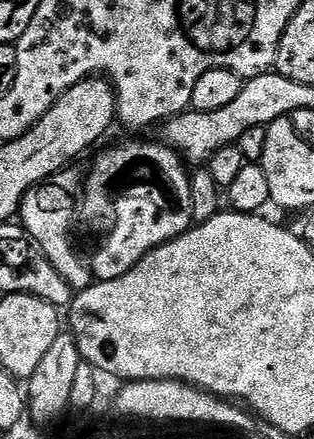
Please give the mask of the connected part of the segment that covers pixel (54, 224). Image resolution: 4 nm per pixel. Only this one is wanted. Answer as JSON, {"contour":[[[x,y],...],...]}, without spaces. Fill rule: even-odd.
{"contour":[[[44,183],[23,196],[21,221],[35,244],[43,250],[53,267],[57,267],[57,271],[71,285],[72,290],[87,289],[93,283],[91,266],[87,264],[77,245],[75,250],[75,245],[71,242],[71,228],[75,225],[75,197],[65,186],[55,184]]]}

